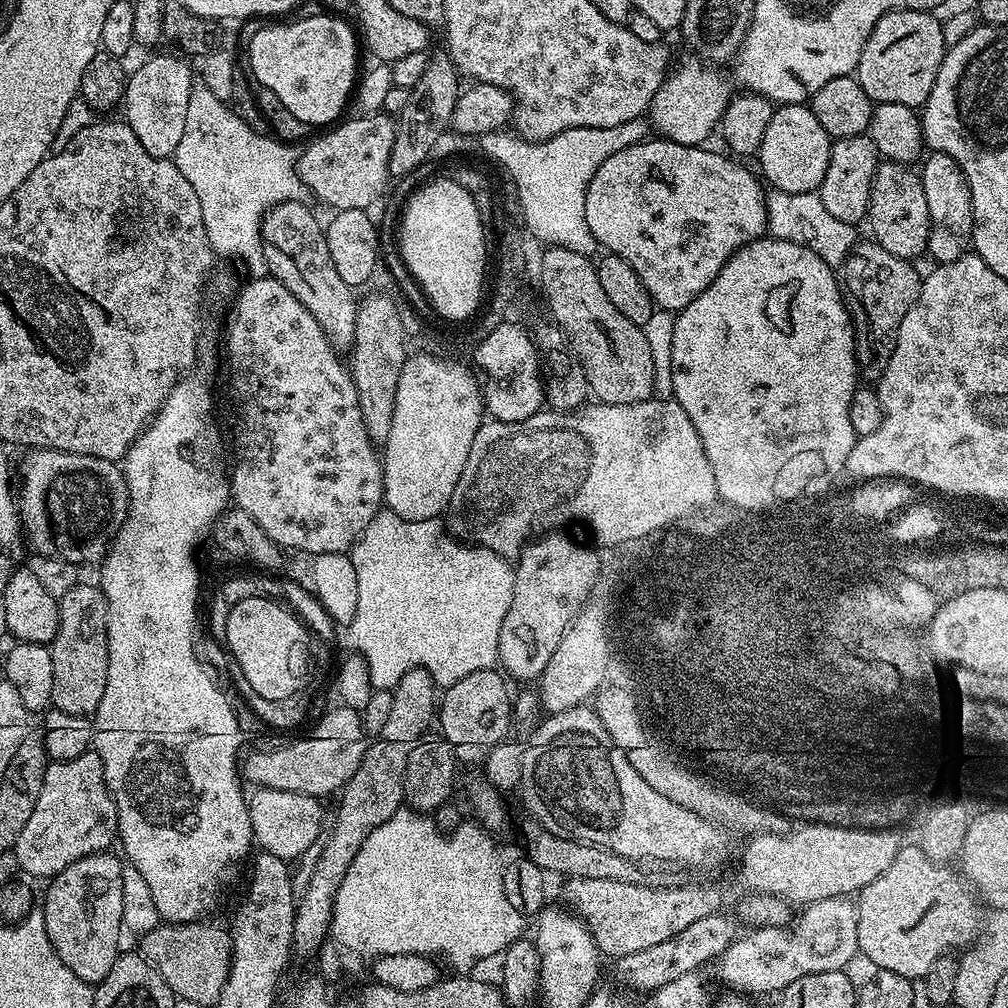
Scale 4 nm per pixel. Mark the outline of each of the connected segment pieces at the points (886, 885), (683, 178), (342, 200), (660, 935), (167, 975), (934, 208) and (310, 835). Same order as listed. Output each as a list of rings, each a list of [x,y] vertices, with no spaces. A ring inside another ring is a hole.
[[[919,846],[901,847],[893,860],[855,897],[858,918],[858,949],[877,969],[909,978],[923,978],[934,962],[948,952],[947,948],[964,950],[977,939],[982,928],[982,915],[976,905],[978,896],[959,871],[951,872],[944,862],[926,858]]]
[[[645,138],[638,144],[626,146],[626,150],[618,150],[618,154],[610,154],[610,158],[606,158],[606,162],[602,162],[602,166],[598,166],[598,170],[586,190],[586,226],[590,226],[590,234],[594,234],[596,243],[601,249],[608,248],[604,250],[613,256],[621,256],[632,267],[634,274],[638,274],[642,286],[646,286],[648,296],[657,309],[675,314],[685,308],[695,296],[702,294],[702,290],[706,290],[706,286],[710,286],[710,282],[714,282],[718,270],[722,270],[724,263],[739,248],[752,240],[761,239],[768,232],[768,205],[765,189],[760,189],[761,181],[758,179],[757,173],[743,168],[740,165],[743,163],[729,158],[723,151],[720,151],[721,153],[707,152],[707,147],[704,146],[679,144],[663,138],[652,139]]]
[[[360,114],[357,120],[345,119],[337,123],[321,140],[313,139],[300,153],[299,174],[311,195],[322,203],[329,204],[332,210],[371,209],[371,204],[384,192],[390,181],[390,156],[394,150],[397,121],[387,114]]]
[[[615,875],[610,878],[586,878],[577,876],[567,881],[564,892],[568,895],[567,903],[572,905],[582,917],[585,924],[596,939],[605,957],[619,958],[626,954],[634,954],[634,950],[645,949],[646,946],[658,946],[658,942],[666,942],[674,934],[686,930],[698,918],[706,918],[710,914],[721,911],[724,905],[724,892],[712,884],[684,884],[681,888],[651,888],[648,884],[635,884],[632,880],[619,880]]]
[[[161,922],[157,928],[143,933],[138,947],[139,955],[151,962],[162,974],[175,996],[182,1000],[198,1002],[201,1006],[215,1005],[222,986],[226,986],[232,965],[232,933],[227,927],[215,928],[208,922],[170,924]]]
[[[929,151],[923,157],[923,164],[924,169],[919,169],[918,175],[921,180],[922,190],[926,194],[926,207],[929,210],[930,218],[929,240],[926,252],[928,256],[933,256],[933,261],[936,264],[949,264],[969,251],[972,243],[972,195],[970,194],[970,186],[966,182],[966,174],[962,174],[958,162],[954,162],[954,158],[950,158],[950,154]]]
[[[259,788],[253,793],[249,795],[248,813],[255,843],[263,852],[274,854],[275,857],[289,862],[293,861],[313,844],[320,832],[321,801],[314,796],[273,788]]]

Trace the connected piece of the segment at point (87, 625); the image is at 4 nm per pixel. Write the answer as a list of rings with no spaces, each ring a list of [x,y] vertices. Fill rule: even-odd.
[[[77,582],[64,596],[59,597],[60,625],[58,634],[52,639],[52,661],[54,662],[54,690],[52,708],[66,710],[66,714],[78,714],[91,717],[106,694],[106,676],[108,674],[108,602],[95,583]]]

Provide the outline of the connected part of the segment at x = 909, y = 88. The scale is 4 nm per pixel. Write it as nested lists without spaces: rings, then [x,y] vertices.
[[[887,12],[870,30],[858,58],[855,78],[876,104],[901,104],[919,109],[928,100],[944,61],[943,26],[932,12]]]

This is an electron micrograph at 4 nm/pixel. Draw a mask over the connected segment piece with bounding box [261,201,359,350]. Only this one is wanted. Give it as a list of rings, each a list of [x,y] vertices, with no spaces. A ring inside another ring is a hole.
[[[286,201],[274,206],[265,214],[261,226],[264,257],[268,263],[269,273],[275,279],[280,280],[282,286],[286,286],[286,290],[290,290],[290,294],[294,294],[294,298],[298,298],[298,302],[302,302],[302,306],[306,306],[306,310],[314,314],[314,318],[318,318],[318,326],[322,326],[332,347],[337,350],[345,350],[344,348],[348,350],[355,342],[355,327],[358,323],[359,310],[358,296],[353,288],[346,286],[346,282],[342,282],[334,262],[330,259],[330,246],[326,246],[325,225],[322,220],[320,224],[319,218],[311,212],[310,208],[307,203]]]

